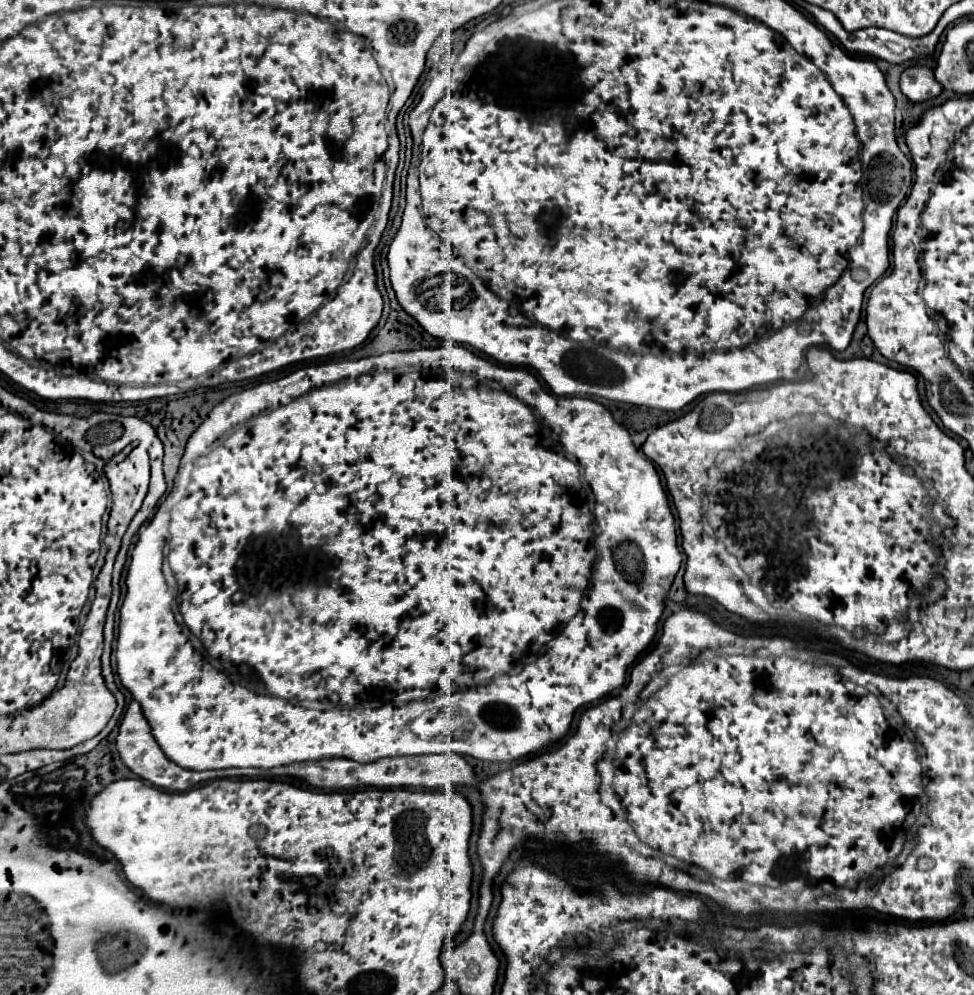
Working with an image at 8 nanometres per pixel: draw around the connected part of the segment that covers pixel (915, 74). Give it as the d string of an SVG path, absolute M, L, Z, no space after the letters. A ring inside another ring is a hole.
M918 63L904 69L900 79L900 89L912 103L922 103L938 97L942 91L942 85L938 85L932 67Z

